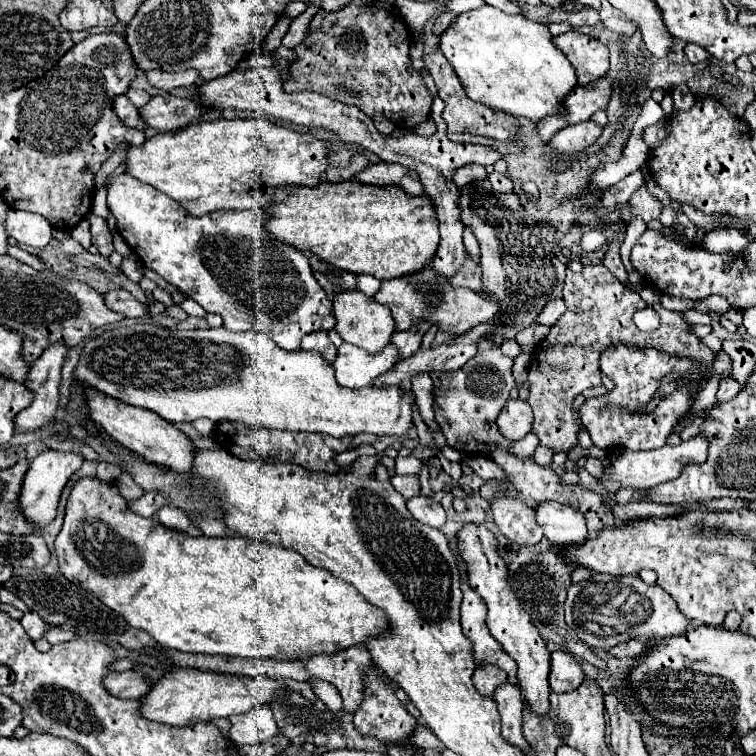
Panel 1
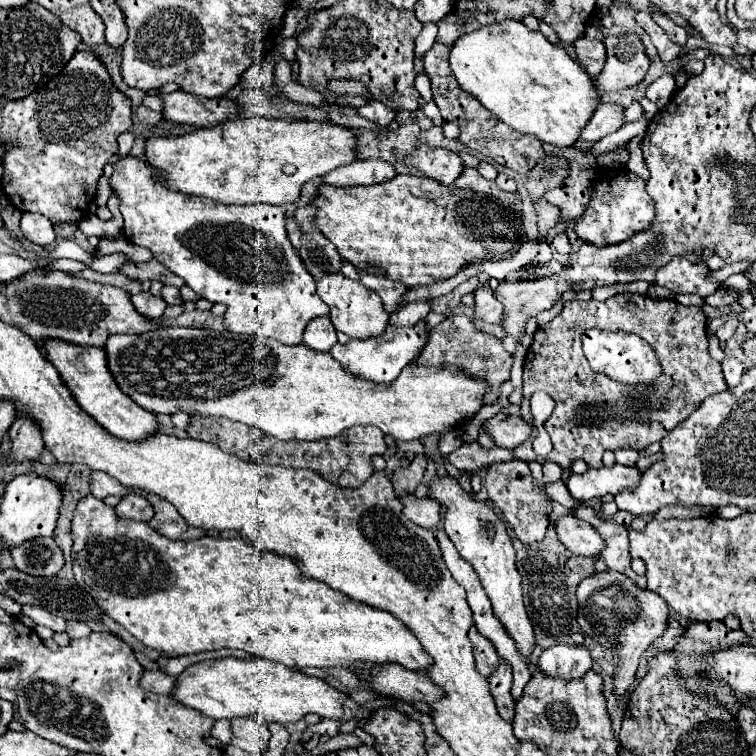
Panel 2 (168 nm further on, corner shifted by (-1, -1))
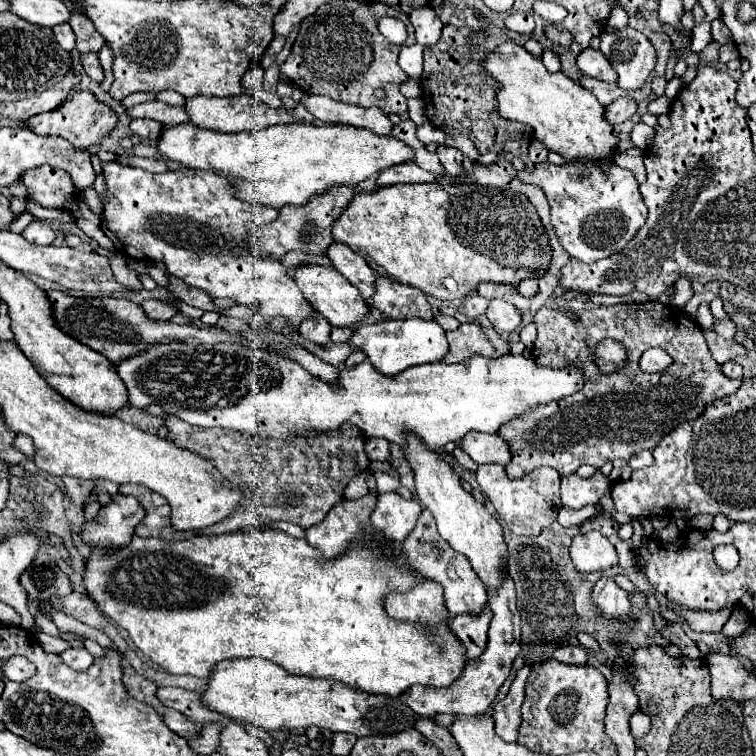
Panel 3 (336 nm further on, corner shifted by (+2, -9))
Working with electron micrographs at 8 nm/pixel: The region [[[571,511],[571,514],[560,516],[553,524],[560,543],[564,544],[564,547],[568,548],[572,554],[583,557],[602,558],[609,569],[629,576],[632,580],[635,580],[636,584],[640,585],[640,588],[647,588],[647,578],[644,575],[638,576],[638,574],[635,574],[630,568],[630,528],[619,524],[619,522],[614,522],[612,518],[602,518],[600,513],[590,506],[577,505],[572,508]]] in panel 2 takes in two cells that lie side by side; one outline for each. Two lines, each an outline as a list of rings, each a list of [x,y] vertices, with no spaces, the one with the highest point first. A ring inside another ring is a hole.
[[[577,505],[571,509],[572,514],[581,520],[589,522],[600,533],[605,547],[600,551],[599,557],[604,560],[611,570],[616,570],[635,580],[640,588],[647,588],[647,578],[638,576],[631,570],[631,557],[629,553],[629,527],[614,522],[612,518],[602,518],[593,507]]]
[[[572,513],[560,516],[554,522],[553,528],[560,543],[572,554],[598,558],[600,551],[605,547],[598,530]]]

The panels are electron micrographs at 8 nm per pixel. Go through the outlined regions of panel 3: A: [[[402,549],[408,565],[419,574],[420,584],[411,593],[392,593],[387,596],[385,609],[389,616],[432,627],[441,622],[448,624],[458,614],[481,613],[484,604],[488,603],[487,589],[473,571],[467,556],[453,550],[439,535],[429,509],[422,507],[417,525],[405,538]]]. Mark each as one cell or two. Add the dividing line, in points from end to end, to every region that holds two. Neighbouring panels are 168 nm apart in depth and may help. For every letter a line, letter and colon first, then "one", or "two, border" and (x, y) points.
A: two, border (420, 578), (423, 576), (433, 579), (442, 588), (444, 605), (452, 616)

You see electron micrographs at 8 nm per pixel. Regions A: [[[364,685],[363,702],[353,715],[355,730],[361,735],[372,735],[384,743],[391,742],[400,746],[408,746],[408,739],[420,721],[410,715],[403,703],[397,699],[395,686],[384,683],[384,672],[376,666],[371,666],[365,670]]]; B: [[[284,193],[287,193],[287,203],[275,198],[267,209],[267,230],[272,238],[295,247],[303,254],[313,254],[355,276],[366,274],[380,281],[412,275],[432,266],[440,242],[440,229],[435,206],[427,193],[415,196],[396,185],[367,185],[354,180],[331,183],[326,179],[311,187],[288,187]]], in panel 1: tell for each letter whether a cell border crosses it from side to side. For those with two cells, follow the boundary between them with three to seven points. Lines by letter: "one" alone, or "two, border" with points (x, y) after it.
A: one
B: one

